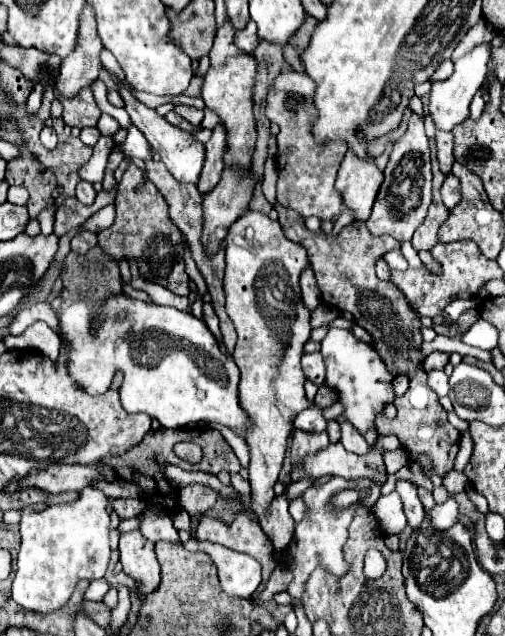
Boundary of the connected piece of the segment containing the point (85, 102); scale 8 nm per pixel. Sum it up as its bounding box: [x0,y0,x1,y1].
[53,87,101,129]

